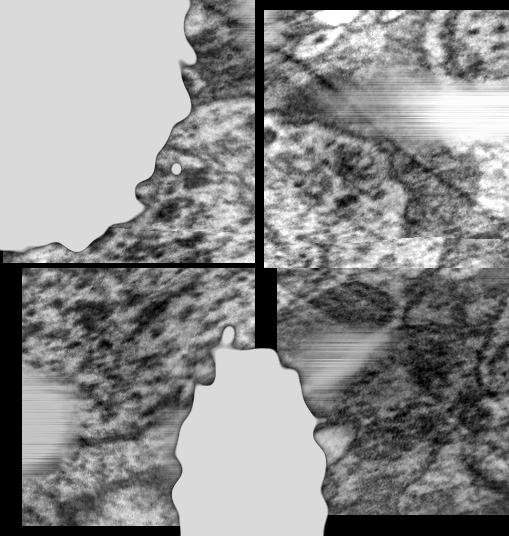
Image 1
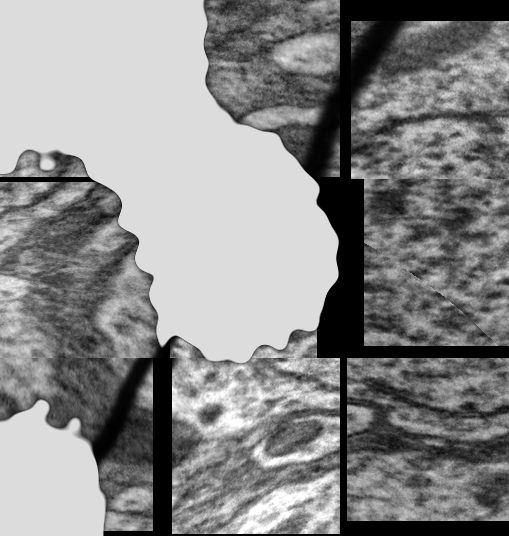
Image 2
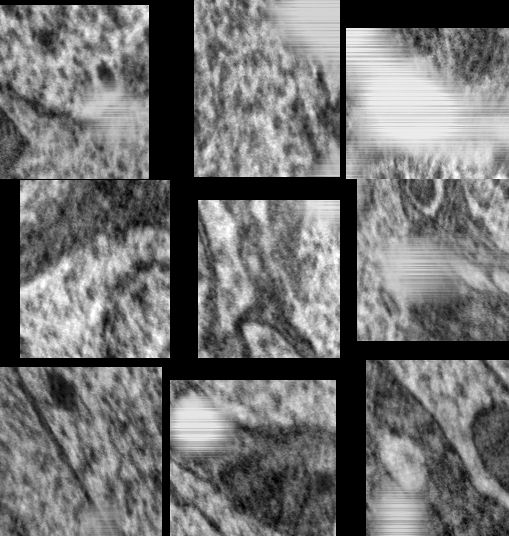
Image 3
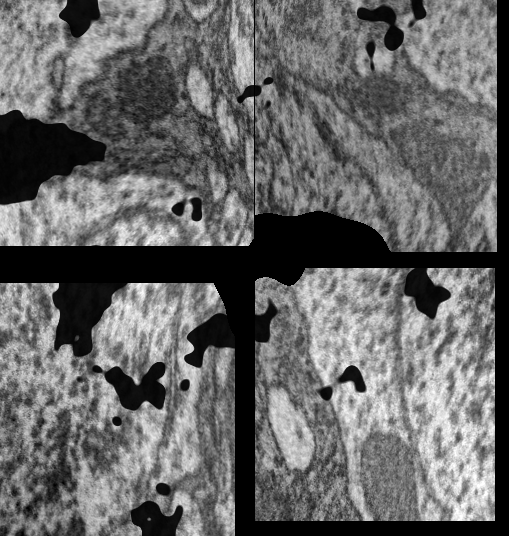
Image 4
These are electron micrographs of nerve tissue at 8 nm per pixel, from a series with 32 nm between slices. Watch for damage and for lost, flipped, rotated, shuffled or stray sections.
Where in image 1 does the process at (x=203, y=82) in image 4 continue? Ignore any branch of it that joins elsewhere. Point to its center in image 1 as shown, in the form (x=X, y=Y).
(x=316, y=44)

